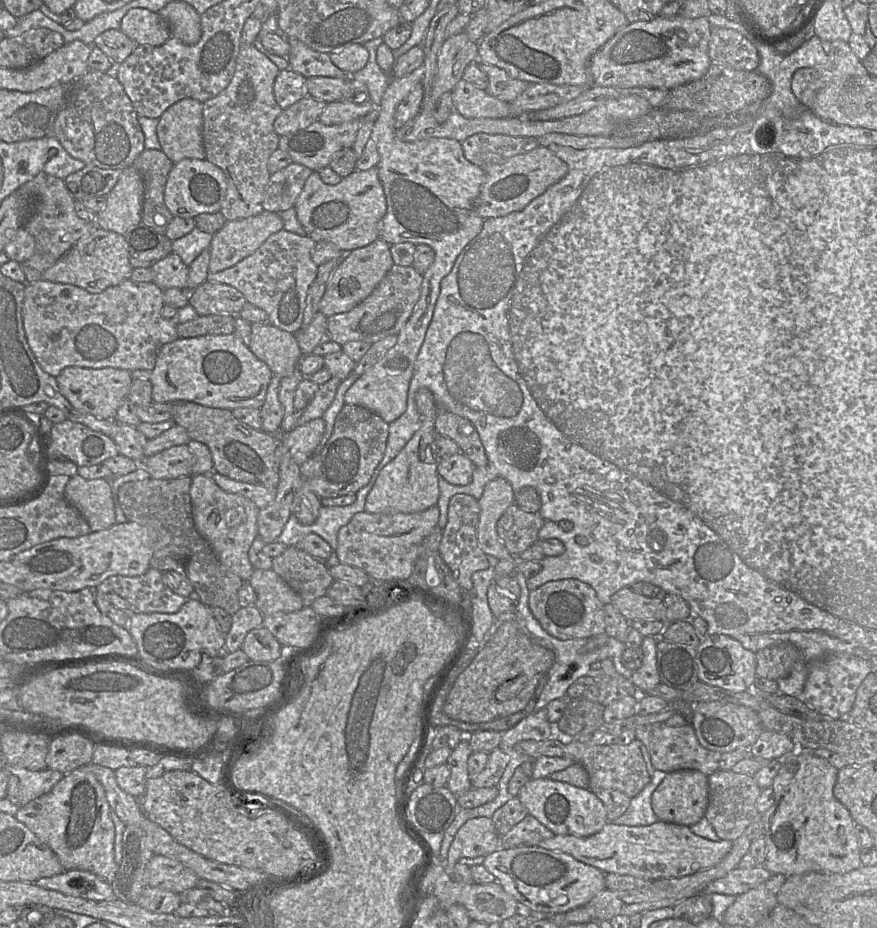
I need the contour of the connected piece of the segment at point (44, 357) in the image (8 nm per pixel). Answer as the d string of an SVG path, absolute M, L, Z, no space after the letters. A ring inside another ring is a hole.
M40 279L25 285L22 320L28 344L38 364L54 377L68 366L152 371L162 346L179 337L177 325L162 317L163 306L163 289L154 282L141 283L127 279L99 293L89 293L72 284Z

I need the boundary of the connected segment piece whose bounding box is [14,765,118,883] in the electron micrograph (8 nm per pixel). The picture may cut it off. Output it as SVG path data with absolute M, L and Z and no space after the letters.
M85 765L65 774L48 793L20 806L14 817L51 848L64 870L89 871L112 883L118 866L114 858L115 827L110 810L103 786Z

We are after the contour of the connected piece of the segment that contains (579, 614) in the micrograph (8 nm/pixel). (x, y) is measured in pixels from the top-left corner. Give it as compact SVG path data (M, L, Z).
M577 579L550 581L530 591L529 607L541 626L560 640L590 638L605 633L604 604L596 591Z

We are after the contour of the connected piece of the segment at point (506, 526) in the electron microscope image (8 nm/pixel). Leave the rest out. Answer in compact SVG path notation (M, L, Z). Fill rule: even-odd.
M512 504L497 522L497 533L507 550L513 556L534 545L545 520L539 512L527 512Z

